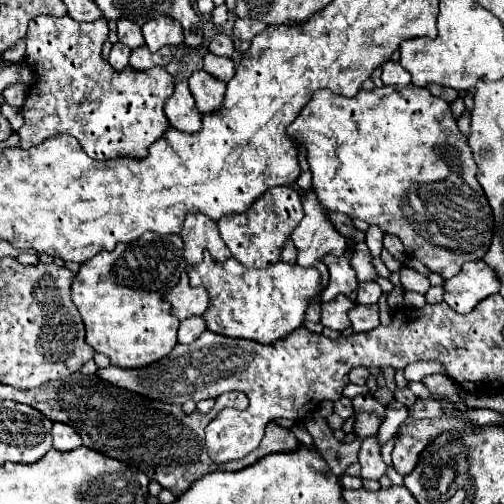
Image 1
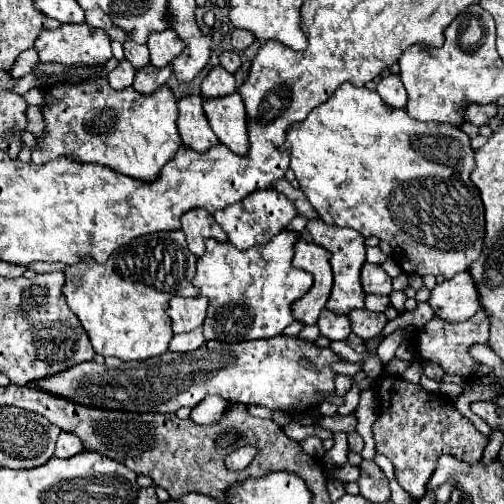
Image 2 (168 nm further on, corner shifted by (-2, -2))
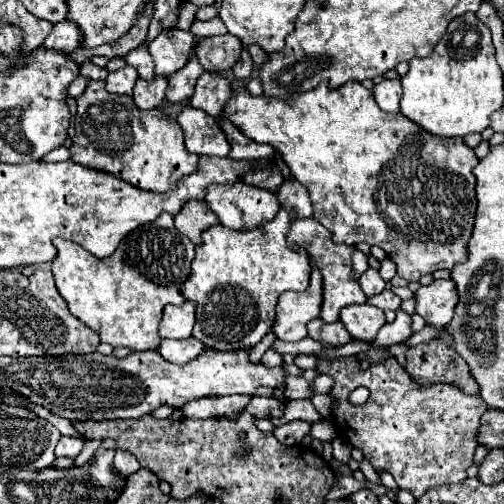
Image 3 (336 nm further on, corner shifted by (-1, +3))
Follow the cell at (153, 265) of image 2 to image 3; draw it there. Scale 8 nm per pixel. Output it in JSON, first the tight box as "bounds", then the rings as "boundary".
{"bounds":[53,214,195,352],"boundary":[[[161,214],[155,222],[133,230],[109,258],[97,258],[91,252],[87,252],[83,246],[71,240],[55,238],[53,244],[57,246],[57,252],[59,252],[57,258],[53,260],[55,286],[59,294],[65,298],[65,302],[69,304],[71,314],[77,316],[93,332],[97,332],[101,342],[107,342],[113,348],[123,346],[123,348],[129,348],[131,352],[157,350],[161,342],[159,324],[163,318],[163,306],[185,302],[181,294],[181,286],[189,278],[191,262],[195,258],[193,242],[185,238],[181,232],[177,232],[173,224],[173,216]]]}

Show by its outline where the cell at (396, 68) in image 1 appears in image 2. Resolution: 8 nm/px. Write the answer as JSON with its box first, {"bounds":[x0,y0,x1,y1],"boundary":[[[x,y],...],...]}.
{"bounds":[376,75,406,109],"boundary":[[[388,75],[388,77],[380,79],[376,93],[382,97],[382,101],[388,107],[402,109],[406,105],[406,89],[402,87],[402,81],[398,75]]]}

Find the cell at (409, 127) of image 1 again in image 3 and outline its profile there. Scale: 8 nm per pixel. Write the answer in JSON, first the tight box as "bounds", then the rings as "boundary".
{"bounds":[225,82,479,280],"boundary":[[[347,82],[341,88],[329,90],[325,84],[319,84],[317,88],[313,88],[311,92],[293,96],[291,100],[283,102],[283,100],[267,100],[265,96],[251,96],[245,88],[239,88],[237,92],[233,92],[233,96],[229,98],[229,104],[225,104],[225,116],[251,140],[259,142],[259,144],[271,144],[275,146],[283,160],[287,162],[291,174],[295,176],[295,180],[299,180],[311,196],[311,204],[313,204],[313,218],[317,222],[321,222],[325,228],[329,228],[333,232],[333,242],[345,242],[345,244],[357,244],[357,242],[367,242],[371,246],[381,246],[387,256],[397,264],[397,274],[411,280],[419,280],[423,274],[433,274],[439,268],[447,268],[453,270],[453,266],[461,264],[467,260],[467,242],[471,238],[473,232],[473,222],[475,222],[475,210],[477,210],[477,202],[475,202],[475,176],[473,176],[473,166],[479,162],[473,148],[469,148],[463,138],[441,138],[441,136],[433,136],[427,130],[421,130],[421,126],[413,124],[409,118],[405,118],[401,112],[397,114],[387,114],[383,112],[375,98],[373,92],[367,90],[361,82]]]}

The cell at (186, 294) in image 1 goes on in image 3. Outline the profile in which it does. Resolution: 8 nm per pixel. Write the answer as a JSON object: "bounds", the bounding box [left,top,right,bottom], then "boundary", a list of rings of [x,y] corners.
{"bounds":[159,300,197,338],"boundary":[[[187,300],[183,306],[165,306],[163,320],[159,326],[161,338],[189,338],[195,324],[197,302]]]}

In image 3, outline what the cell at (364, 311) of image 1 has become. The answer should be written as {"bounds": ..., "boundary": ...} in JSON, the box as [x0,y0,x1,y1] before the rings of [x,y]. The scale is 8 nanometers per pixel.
{"bounds":[339,304,385,340],"boundary":[[[359,304],[359,306],[345,306],[341,310],[339,318],[349,334],[357,340],[373,340],[379,332],[379,328],[385,324],[385,312],[377,310],[375,306],[369,304]]]}

